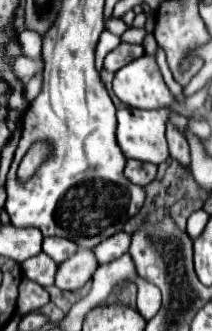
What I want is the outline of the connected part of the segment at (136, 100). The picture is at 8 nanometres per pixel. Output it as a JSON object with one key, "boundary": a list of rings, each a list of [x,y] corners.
{"boundary":[[[142,55],[114,75],[114,93],[136,109],[162,109],[176,101],[166,87],[154,55]]]}

